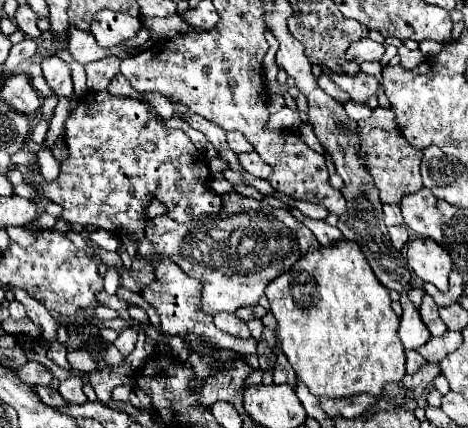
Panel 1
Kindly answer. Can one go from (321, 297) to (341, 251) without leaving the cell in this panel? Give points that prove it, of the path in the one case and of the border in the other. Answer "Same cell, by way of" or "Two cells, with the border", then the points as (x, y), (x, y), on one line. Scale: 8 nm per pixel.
Same cell, by way of (334, 275)

